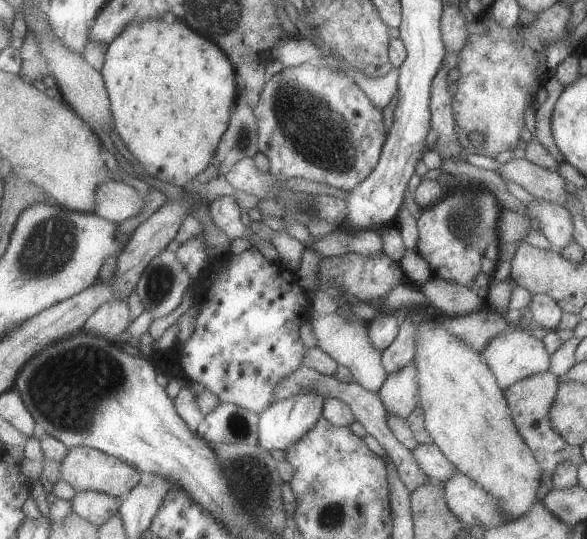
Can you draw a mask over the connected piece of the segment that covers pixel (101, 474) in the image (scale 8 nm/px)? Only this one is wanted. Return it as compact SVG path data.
M91 446L71 448L69 454L62 460L62 471L63 478L74 486L77 492L95 490L122 499L141 482L141 471L137 467Z

